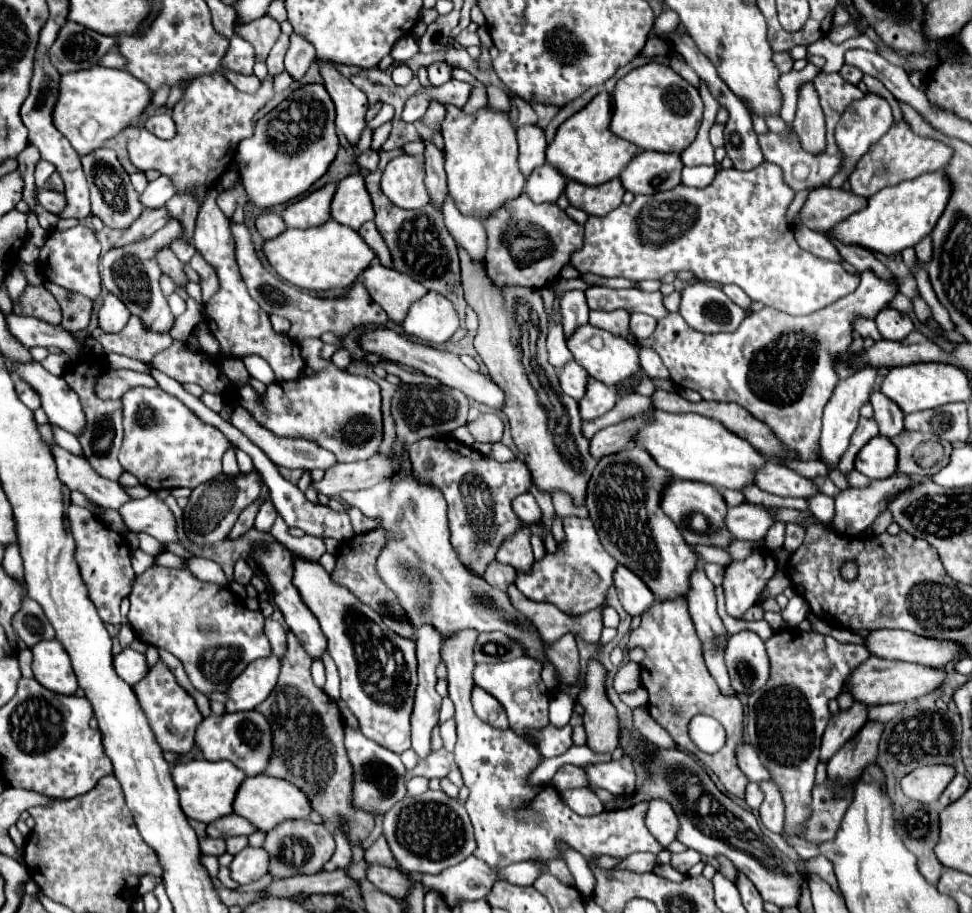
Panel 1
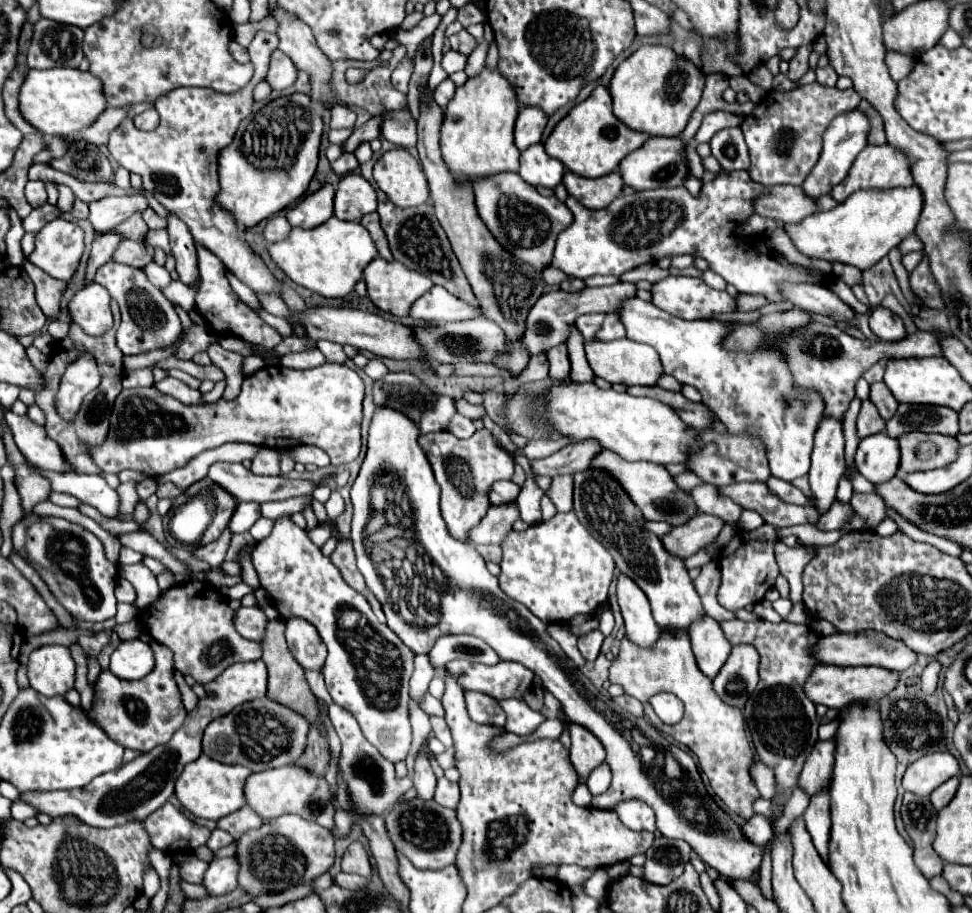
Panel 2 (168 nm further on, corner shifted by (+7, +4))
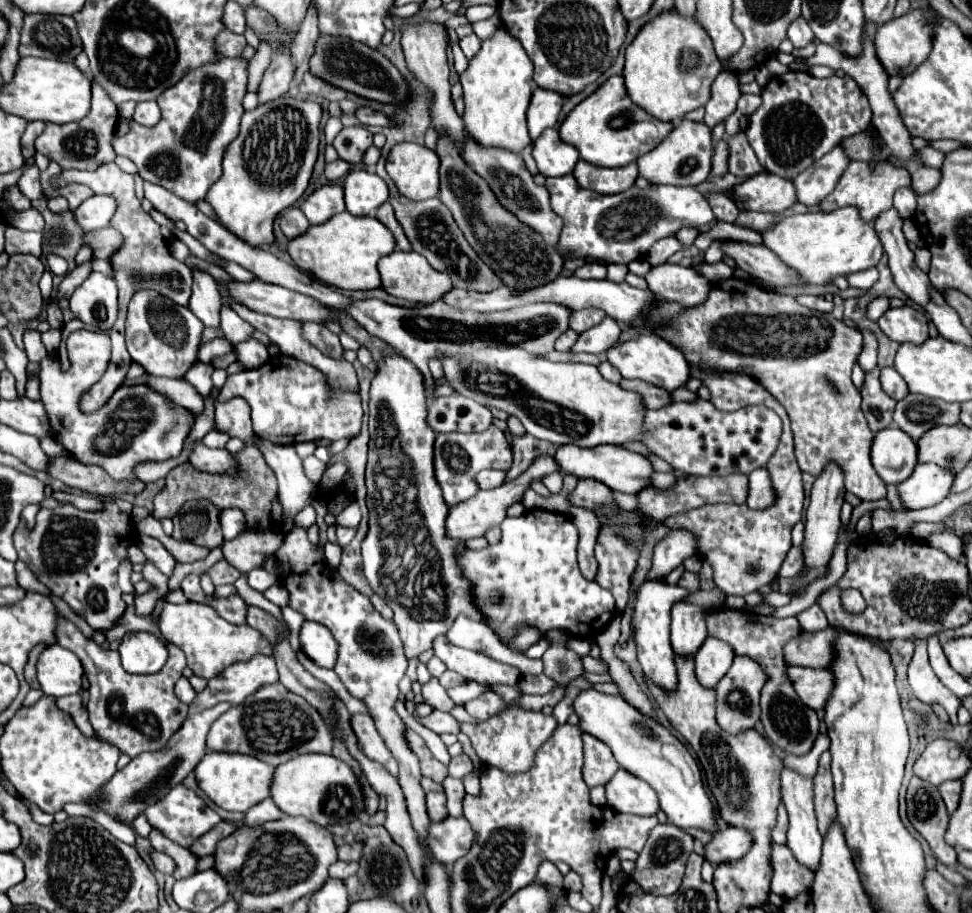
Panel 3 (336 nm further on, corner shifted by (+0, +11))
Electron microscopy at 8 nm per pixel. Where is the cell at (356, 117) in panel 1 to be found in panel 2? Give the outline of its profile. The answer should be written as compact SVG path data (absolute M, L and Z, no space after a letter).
M275 5L271 9L271 17L277 21L277 37L279 37L279 49L293 61L293 65L301 71L307 71L311 75L311 87L313 87L313 99L327 105L329 99L333 99L333 93L331 93L331 85L329 85L329 79L331 79L331 61L319 51L319 47L315 47L315 37L313 37L313 31L311 27L307 27L297 15L293 13L287 13L283 11L279 5Z

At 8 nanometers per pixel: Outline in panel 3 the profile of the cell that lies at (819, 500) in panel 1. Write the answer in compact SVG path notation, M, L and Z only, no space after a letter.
M766 468L754 470L750 476L750 494L748 494L748 506L758 510L758 508L770 508L774 504L774 488L770 488L770 472Z

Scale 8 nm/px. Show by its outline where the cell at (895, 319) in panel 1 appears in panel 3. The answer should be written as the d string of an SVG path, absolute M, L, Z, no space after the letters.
M902 306L902 308L890 308L886 310L878 320L880 330L894 342L912 342L922 344L928 338L928 320L924 312Z

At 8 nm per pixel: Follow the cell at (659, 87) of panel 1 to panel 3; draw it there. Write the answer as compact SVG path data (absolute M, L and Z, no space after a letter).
M676 10L662 12L642 26L634 42L626 48L624 82L630 100L646 114L662 122L682 120L688 112L704 106L710 98L710 86L722 72L710 36L692 18L682 18Z

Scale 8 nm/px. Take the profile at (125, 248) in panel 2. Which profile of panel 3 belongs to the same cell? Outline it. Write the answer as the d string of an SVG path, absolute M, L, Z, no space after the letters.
M102 228L96 232L88 232L86 234L86 244L90 244L94 248L94 256L108 260L108 256L112 256L118 250L118 244L122 244L122 236L118 236L118 232L114 232L114 228Z

